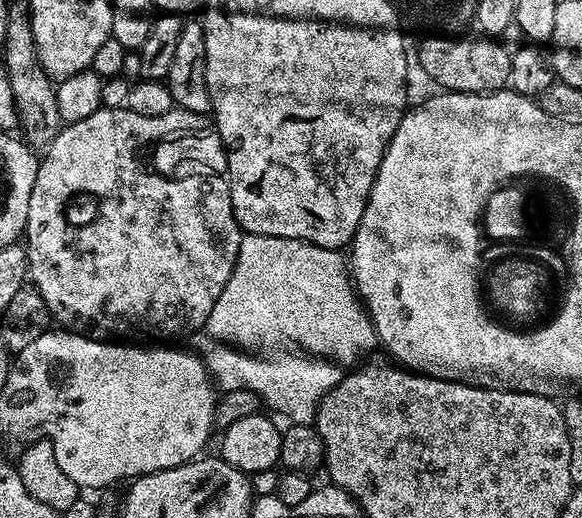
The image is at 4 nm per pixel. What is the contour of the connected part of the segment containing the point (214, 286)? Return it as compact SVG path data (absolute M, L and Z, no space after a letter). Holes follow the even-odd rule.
M100 108L85 120L66 123L42 151L37 180L33 180L33 196L29 196L25 249L30 281L41 292L41 300L45 300L52 319L60 327L72 334L100 340L171 340L167 338L194 335L203 329L205 320L209 320L209 312L213 312L213 304L217 304L217 296L221 296L225 284L229 284L229 276L233 276L244 235L233 212L231 183L218 174L150 174L139 167L135 153L142 146L150 147L174 135L180 128L199 128L204 122L204 115L178 108L161 116L140 116L126 108ZM77 192L99 198L102 215L81 234L69 236L69 242L73 244L77 240L79 244L87 242L93 246L69 250L67 246L59 246L57 230L49 234L47 224L51 214L55 214L55 228L57 224L63 224L63 220L59 222L59 214Z

